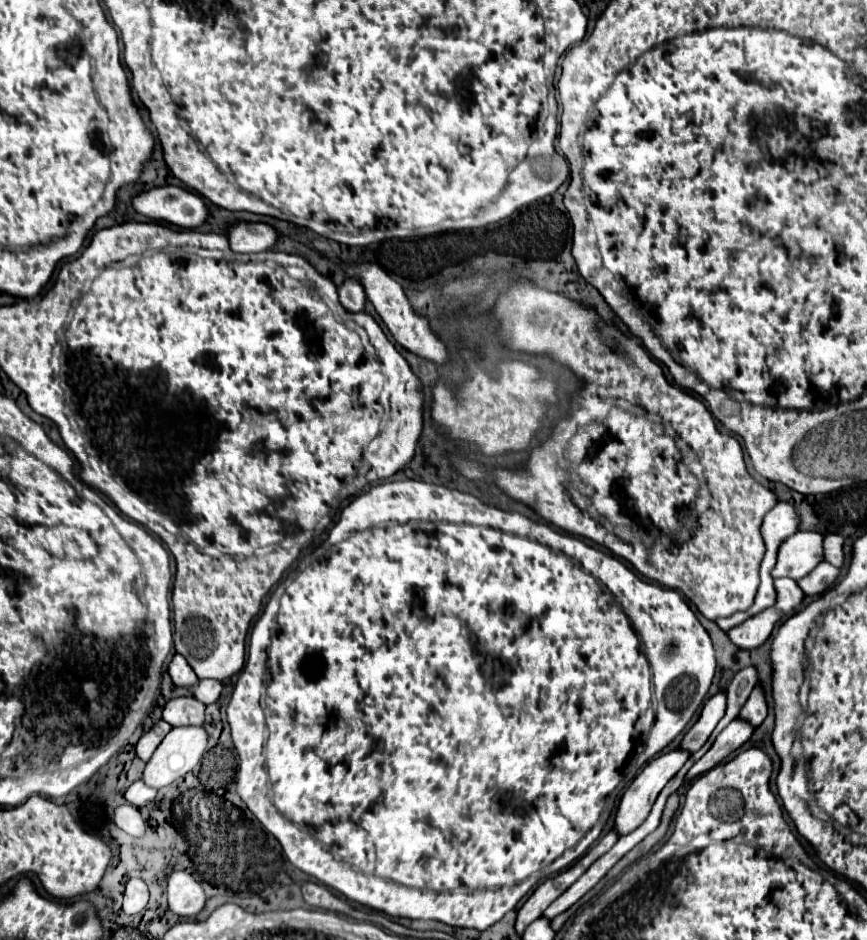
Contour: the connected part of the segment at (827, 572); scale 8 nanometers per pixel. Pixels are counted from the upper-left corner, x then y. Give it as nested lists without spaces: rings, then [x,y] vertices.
[[[822,561],[812,573],[808,573],[806,577],[802,577],[798,581],[798,587],[804,591],[804,595],[818,595],[824,593],[838,577],[838,569],[826,561]]]

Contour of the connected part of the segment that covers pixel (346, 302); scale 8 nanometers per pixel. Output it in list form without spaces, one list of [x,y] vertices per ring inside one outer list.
[[[346,279],[342,283],[342,287],[338,289],[338,295],[340,295],[340,303],[346,311],[350,313],[360,313],[364,311],[364,303],[366,303],[366,297],[364,297],[364,289],[360,285],[360,281],[356,279]]]

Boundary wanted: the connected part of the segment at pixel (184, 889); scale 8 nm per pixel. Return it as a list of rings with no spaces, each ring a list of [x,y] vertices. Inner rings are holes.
[[[174,871],[168,877],[168,905],[170,911],[182,917],[196,917],[206,903],[204,889],[186,871]]]

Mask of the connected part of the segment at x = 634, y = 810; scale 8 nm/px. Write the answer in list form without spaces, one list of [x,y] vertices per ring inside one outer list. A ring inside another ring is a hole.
[[[674,749],[674,751],[670,751],[670,753],[664,753],[664,755],[656,757],[656,759],[652,759],[652,761],[644,767],[644,771],[642,771],[642,773],[632,781],[632,785],[626,789],[626,793],[622,795],[622,801],[620,801],[620,805],[618,805],[616,819],[614,819],[614,829],[618,831],[618,835],[626,835],[626,833],[638,829],[638,827],[644,823],[644,819],[648,817],[648,813],[650,813],[650,809],[652,809],[652,805],[654,805],[654,801],[656,801],[660,789],[664,789],[664,785],[682,769],[682,765],[688,761],[688,757],[690,757],[690,753],[686,753],[686,751],[682,751],[682,749]]]

